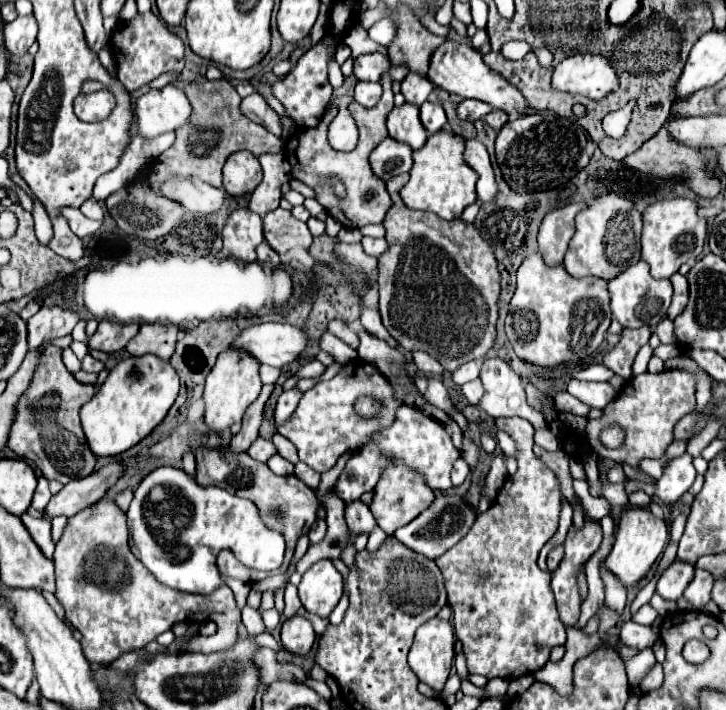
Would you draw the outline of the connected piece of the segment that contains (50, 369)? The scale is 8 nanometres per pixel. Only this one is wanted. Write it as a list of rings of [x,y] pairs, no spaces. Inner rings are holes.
[[[48,346],[40,364],[36,368],[36,376],[28,386],[28,392],[18,402],[16,422],[10,432],[8,446],[20,456],[36,464],[48,480],[58,480],[68,484],[72,478],[84,478],[94,472],[96,456],[92,454],[86,436],[80,426],[80,408],[96,394],[92,384],[78,382],[62,362],[62,350],[58,346]]]

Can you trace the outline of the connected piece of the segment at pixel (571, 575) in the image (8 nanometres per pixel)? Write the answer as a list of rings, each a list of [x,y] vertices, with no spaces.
[[[584,520],[582,528],[576,528],[574,524],[570,526],[566,540],[564,540],[564,558],[560,560],[558,568],[552,572],[552,590],[556,596],[556,606],[558,610],[562,610],[562,618],[566,624],[576,624],[578,616],[580,616],[580,592],[578,592],[578,574],[582,570],[582,566],[588,562],[588,558],[600,548],[602,542],[602,528],[600,524],[592,524],[588,520]]]

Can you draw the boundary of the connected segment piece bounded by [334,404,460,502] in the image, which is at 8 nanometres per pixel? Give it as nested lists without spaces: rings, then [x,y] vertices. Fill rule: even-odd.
[[[402,404],[396,410],[396,420],[388,428],[376,432],[372,436],[372,440],[368,444],[364,444],[364,448],[360,448],[360,452],[356,452],[348,460],[344,472],[340,474],[340,478],[334,486],[336,494],[344,502],[348,502],[348,500],[360,498],[364,492],[372,492],[374,486],[378,484],[378,478],[384,472],[388,456],[402,460],[408,468],[412,468],[414,472],[424,476],[424,480],[430,488],[446,492],[452,488],[450,470],[452,470],[452,464],[460,458],[460,450],[456,450],[450,434],[446,434],[444,426],[438,420],[432,420],[432,418],[416,412],[414,408],[408,408],[406,404]]]

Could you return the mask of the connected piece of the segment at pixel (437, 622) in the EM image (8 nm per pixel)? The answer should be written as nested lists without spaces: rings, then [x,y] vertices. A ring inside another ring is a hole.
[[[432,618],[416,630],[408,664],[420,682],[426,682],[436,692],[440,692],[448,680],[454,658],[454,640],[454,626],[448,620]]]

